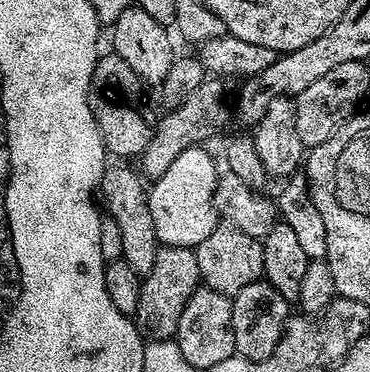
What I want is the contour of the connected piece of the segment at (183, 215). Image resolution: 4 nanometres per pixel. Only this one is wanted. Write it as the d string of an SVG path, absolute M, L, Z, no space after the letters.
M202 145L190 146L165 168L160 178L154 179L147 199L153 212L155 241L165 246L197 247L217 224L215 183L217 169L211 154Z

